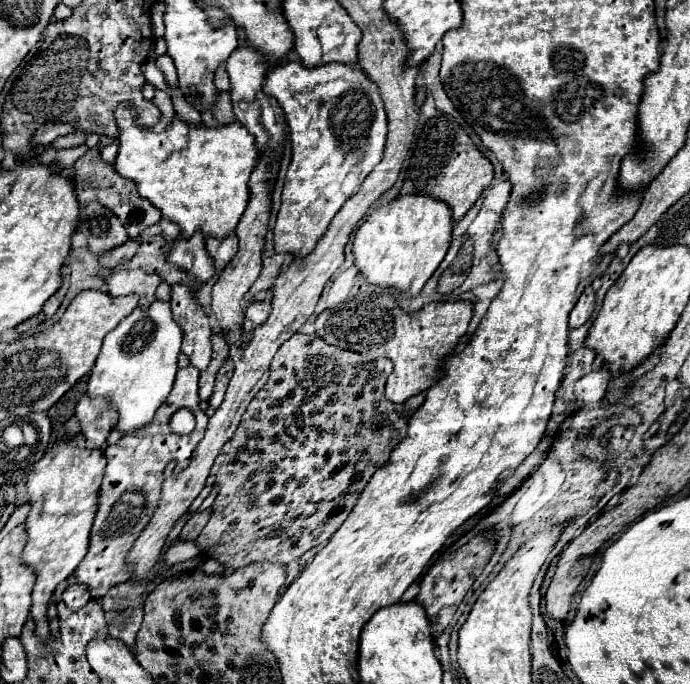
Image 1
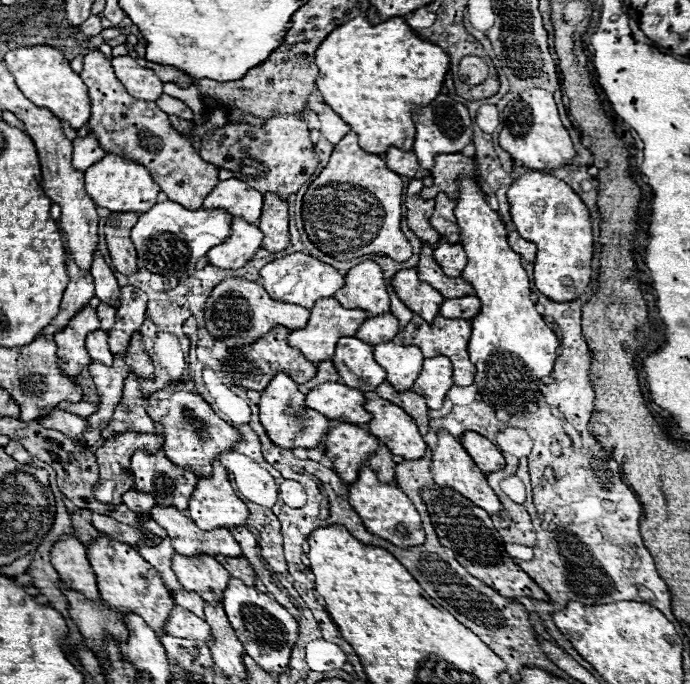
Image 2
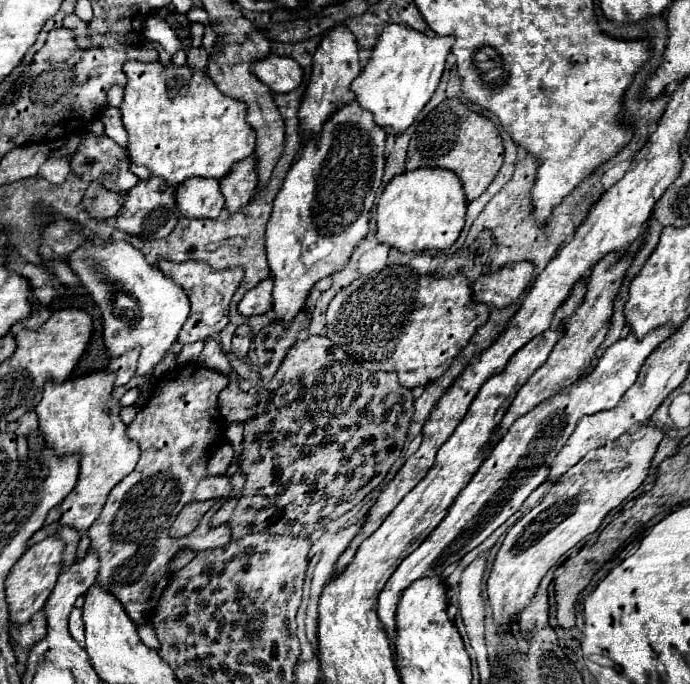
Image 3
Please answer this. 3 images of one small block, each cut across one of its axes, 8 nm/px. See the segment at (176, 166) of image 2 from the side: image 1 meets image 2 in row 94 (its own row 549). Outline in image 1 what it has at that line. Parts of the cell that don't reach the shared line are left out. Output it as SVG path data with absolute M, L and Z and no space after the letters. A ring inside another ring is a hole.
M194 366L178 370L174 388L168 400L156 410L152 422L140 432L124 434L116 444L106 448L108 466L100 488L100 508L90 534L90 550L76 568L76 580L88 586L94 600L102 600L112 586L130 580L132 564L126 562L126 556L158 508L166 464L170 460L176 460L182 468L188 466L196 452L196 446L204 436L208 416L200 410L198 374L200 372ZM180 408L188 408L196 416L196 428L188 436L178 436L170 430L170 418Z

